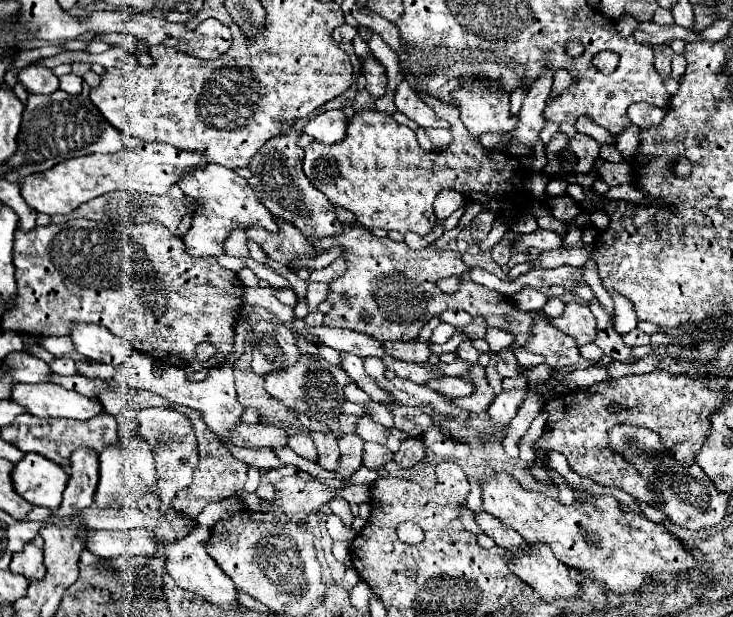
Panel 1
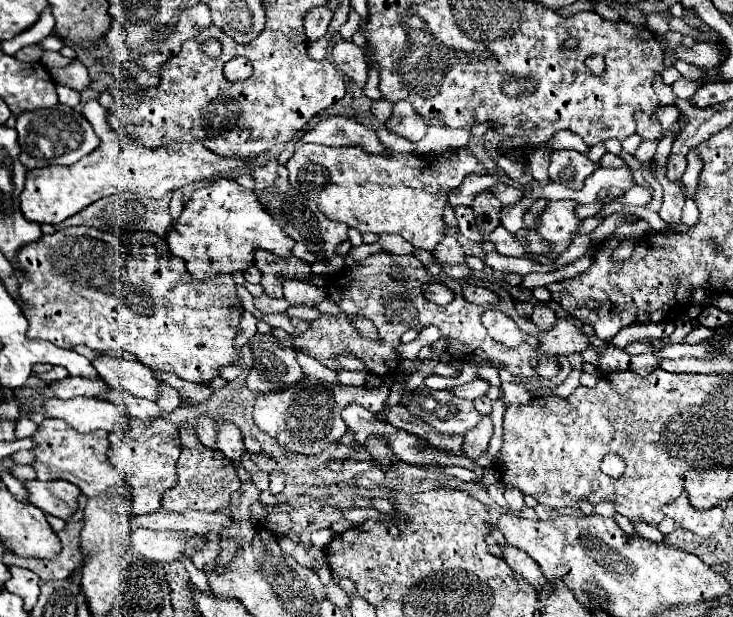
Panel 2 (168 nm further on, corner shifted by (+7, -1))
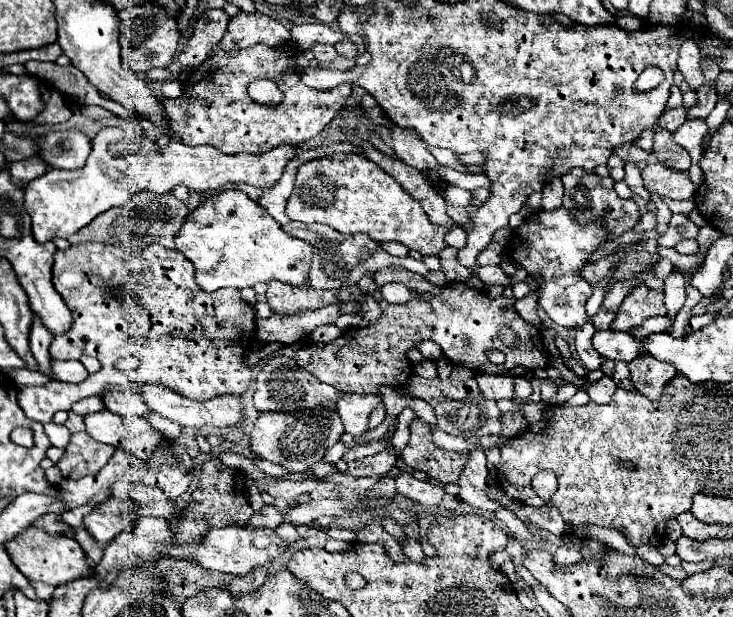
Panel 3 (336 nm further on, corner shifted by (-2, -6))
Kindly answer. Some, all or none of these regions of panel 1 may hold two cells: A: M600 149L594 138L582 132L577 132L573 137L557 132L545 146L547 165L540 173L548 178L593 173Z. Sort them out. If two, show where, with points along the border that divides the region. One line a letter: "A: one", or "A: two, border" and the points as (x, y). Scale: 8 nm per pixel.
A: one

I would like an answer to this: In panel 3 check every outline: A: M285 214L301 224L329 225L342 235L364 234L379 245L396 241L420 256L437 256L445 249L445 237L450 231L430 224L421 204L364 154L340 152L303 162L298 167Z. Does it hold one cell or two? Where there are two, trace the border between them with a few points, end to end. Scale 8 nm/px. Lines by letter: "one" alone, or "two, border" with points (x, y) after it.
A: one

